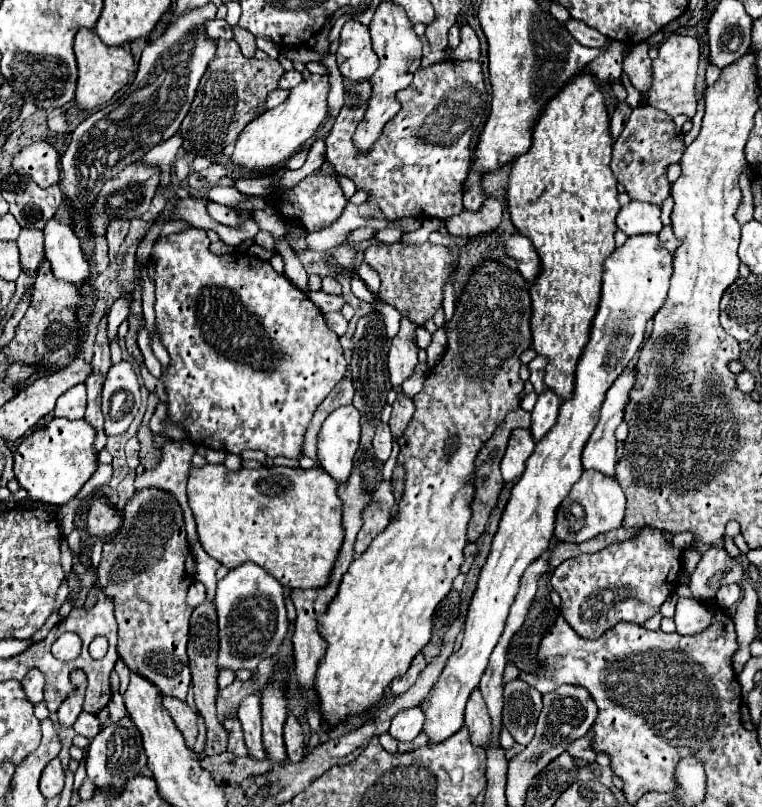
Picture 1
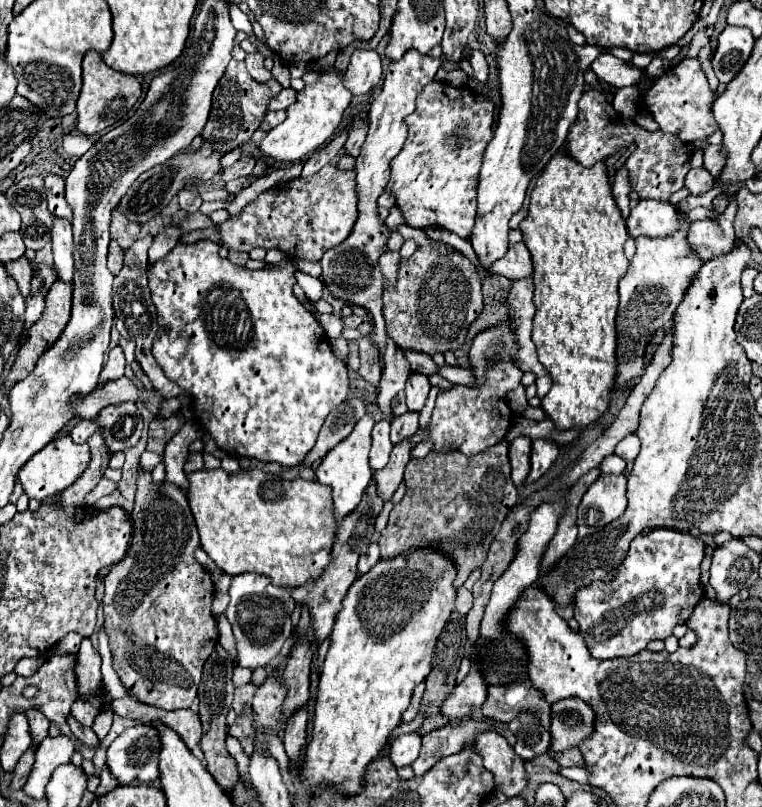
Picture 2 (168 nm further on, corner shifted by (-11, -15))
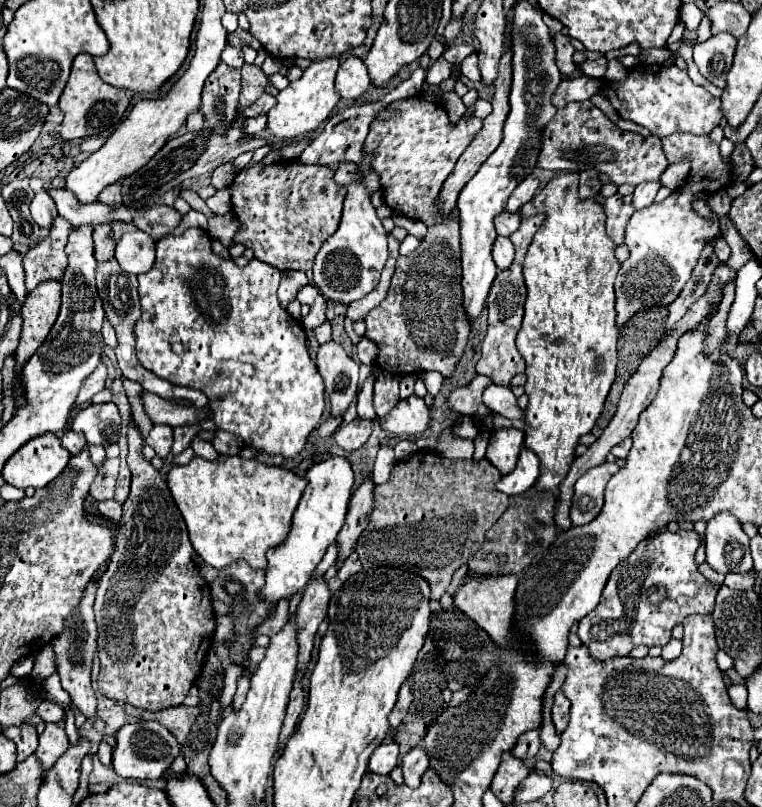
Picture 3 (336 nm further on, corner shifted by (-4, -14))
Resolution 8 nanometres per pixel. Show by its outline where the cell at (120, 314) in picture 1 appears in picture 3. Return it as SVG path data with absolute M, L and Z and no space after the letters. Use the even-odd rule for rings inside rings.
M102 362L100 366L96 366L96 370L88 376L88 380L84 382L84 386L80 388L78 398L76 398L76 404L86 404L86 402L90 402L90 398L92 398L94 394L98 394L98 392L106 386L106 376L108 376L106 364Z

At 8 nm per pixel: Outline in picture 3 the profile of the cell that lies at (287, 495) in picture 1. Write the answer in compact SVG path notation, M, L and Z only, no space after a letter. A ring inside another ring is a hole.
M194 456L190 464L186 466L172 466L168 474L168 488L172 492L172 498L182 512L186 526L190 530L190 542L194 550L200 554L200 558L214 566L224 568L236 562L246 562L256 570L266 570L268 560L266 552L270 548L280 546L290 530L292 514L306 490L306 480L292 470L278 468L278 466L266 466L258 460L242 460L240 456L220 456L214 462L208 462L200 456Z

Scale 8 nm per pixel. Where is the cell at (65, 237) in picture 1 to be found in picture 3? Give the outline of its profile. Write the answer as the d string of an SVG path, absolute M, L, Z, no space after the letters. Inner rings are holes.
M40 190L40 192L34 196L34 200L32 200L32 204L30 204L30 212L32 212L34 222L40 224L42 228L48 228L48 230L50 230L54 218L58 216L56 206L54 206L54 202L52 202L52 198L48 196L46 190Z

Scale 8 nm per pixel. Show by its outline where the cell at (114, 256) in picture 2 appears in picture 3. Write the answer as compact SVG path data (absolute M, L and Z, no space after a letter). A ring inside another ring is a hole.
M110 224L96 226L94 228L94 256L96 256L98 264L104 264L104 262L112 260L114 250L116 250L116 240L114 240Z

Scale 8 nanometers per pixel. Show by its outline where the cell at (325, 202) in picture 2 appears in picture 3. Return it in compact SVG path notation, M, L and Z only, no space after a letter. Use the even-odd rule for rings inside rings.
M280 160L272 166L252 166L234 178L232 212L240 228L234 244L248 246L254 256L278 270L310 270L324 238L340 224L340 206L346 188L336 184L334 170L320 164L300 164L298 160Z

